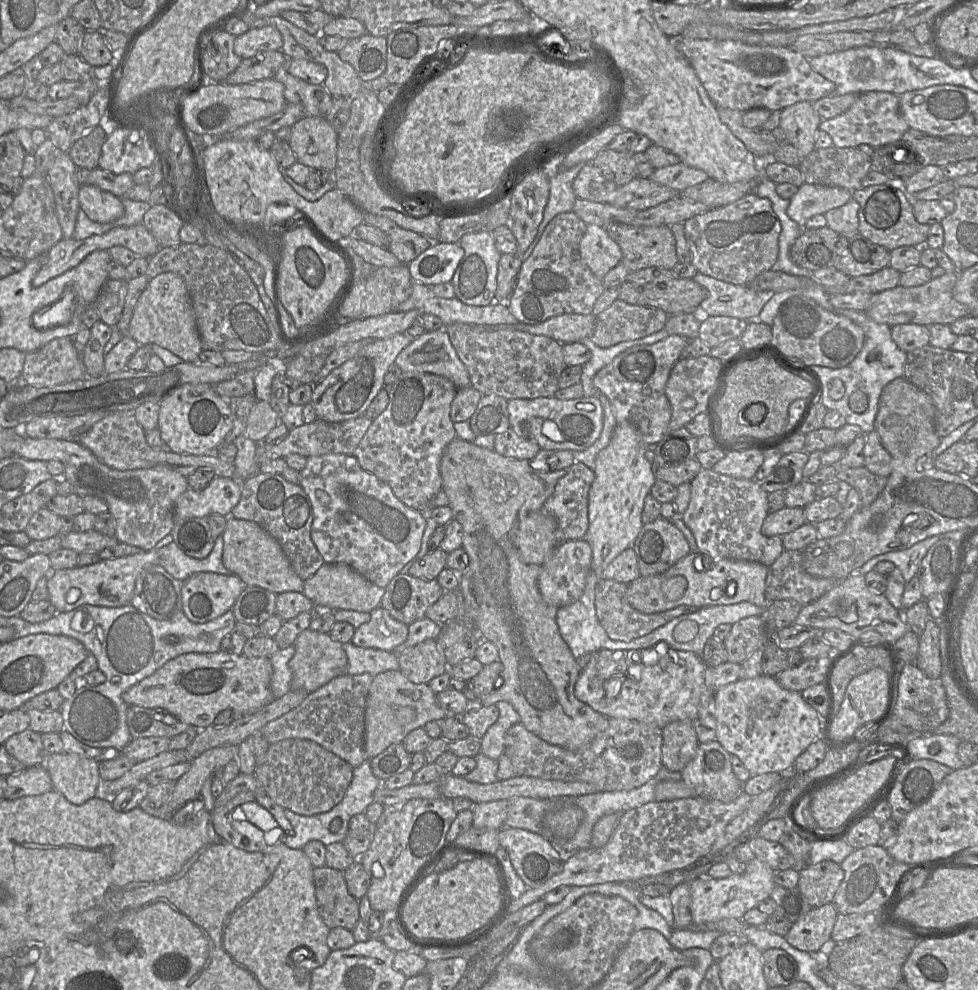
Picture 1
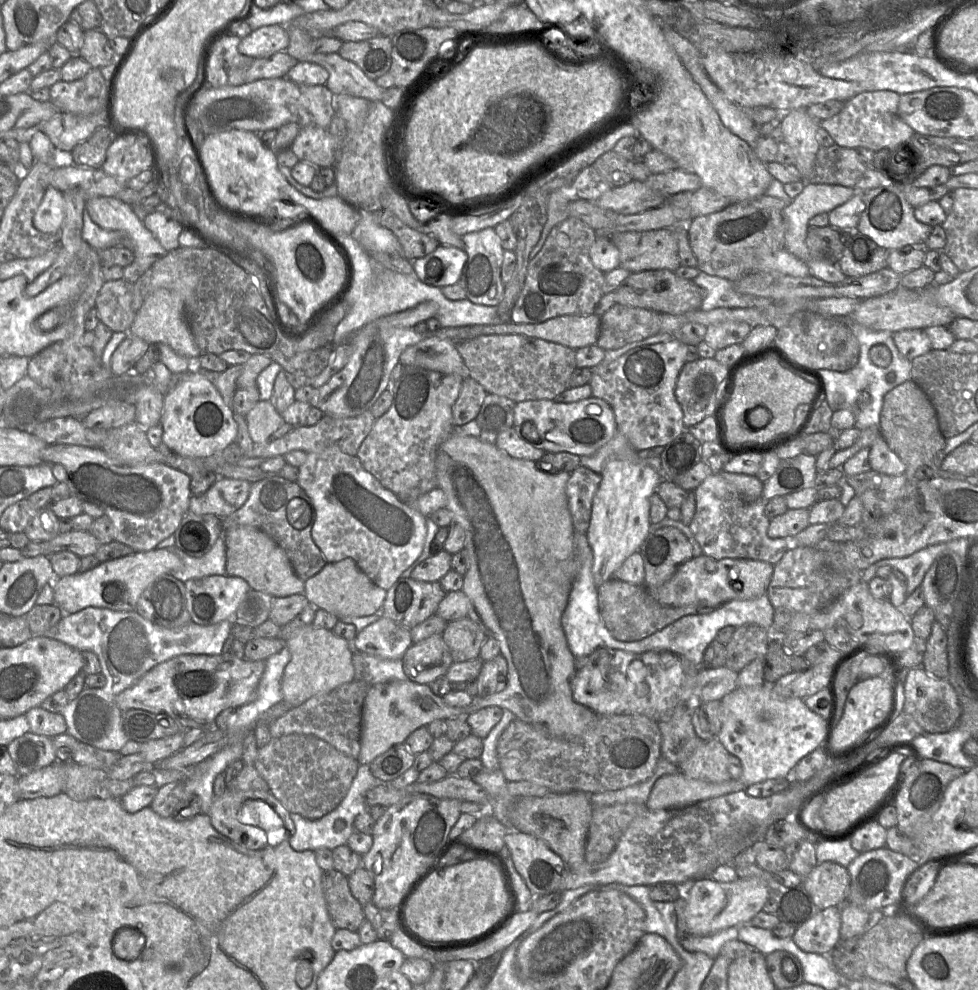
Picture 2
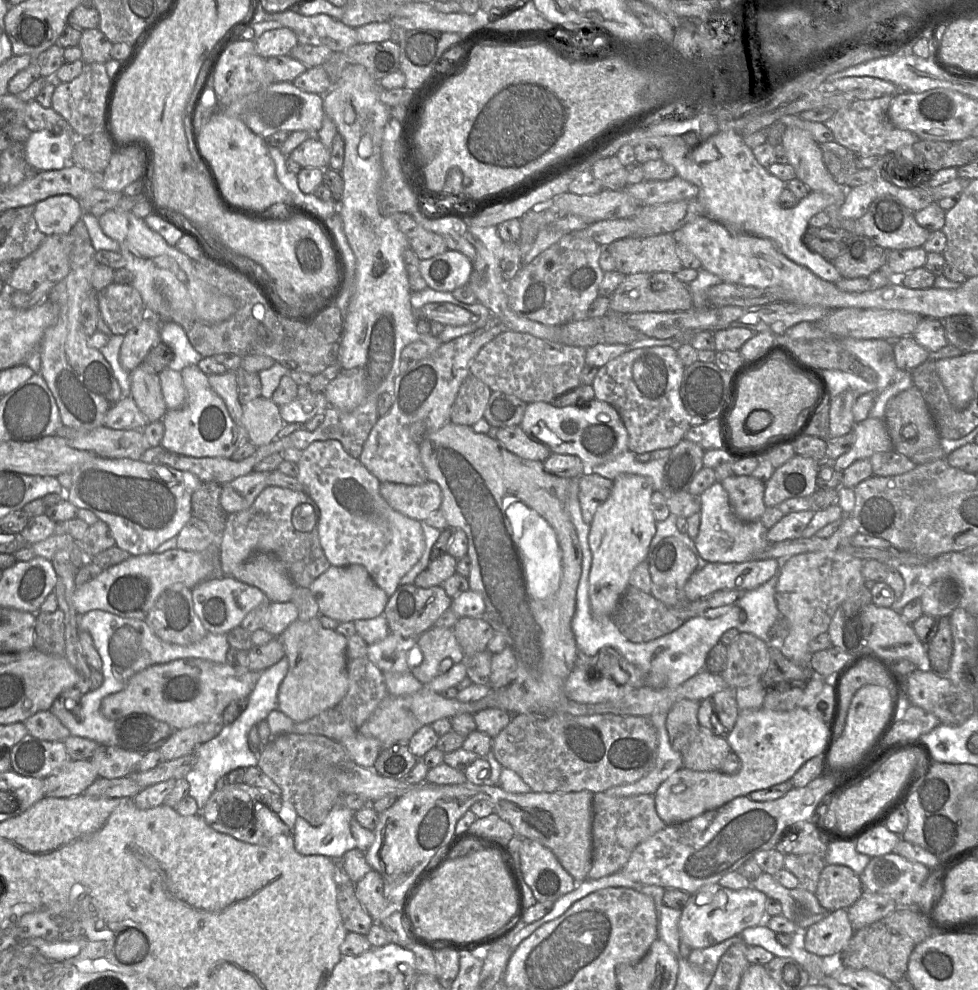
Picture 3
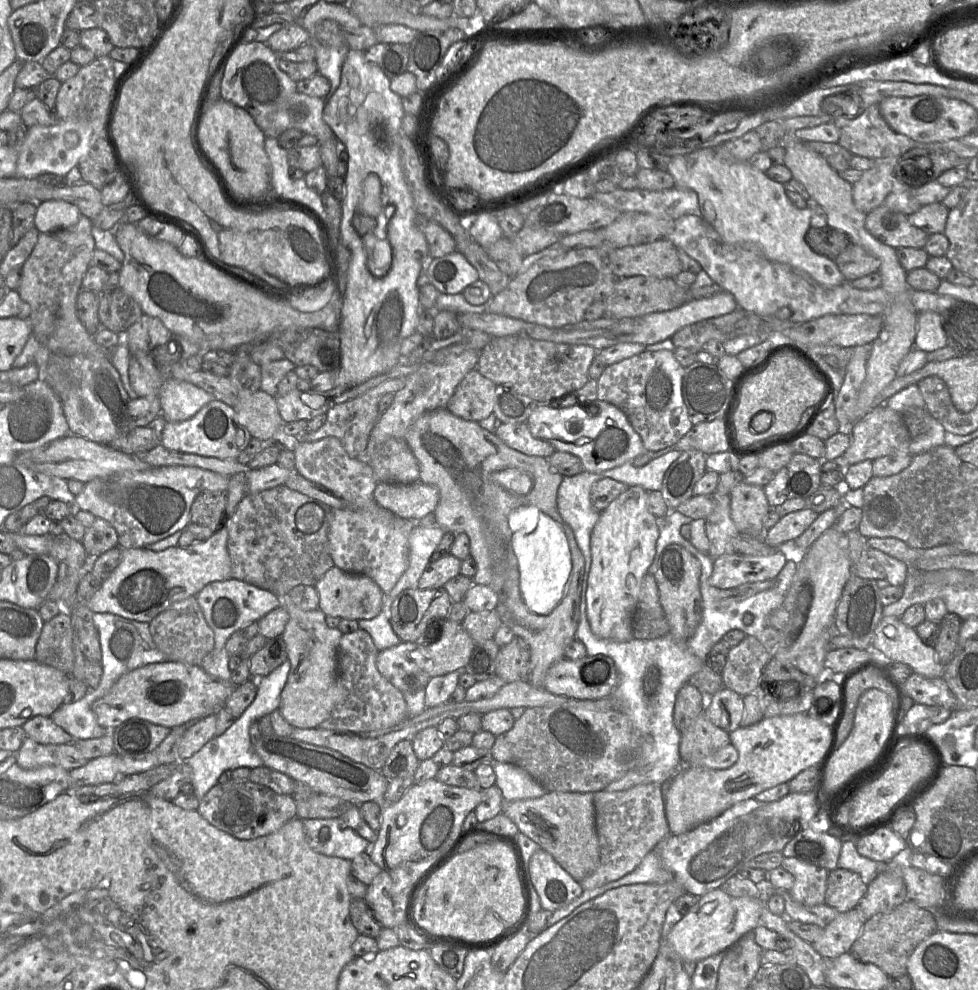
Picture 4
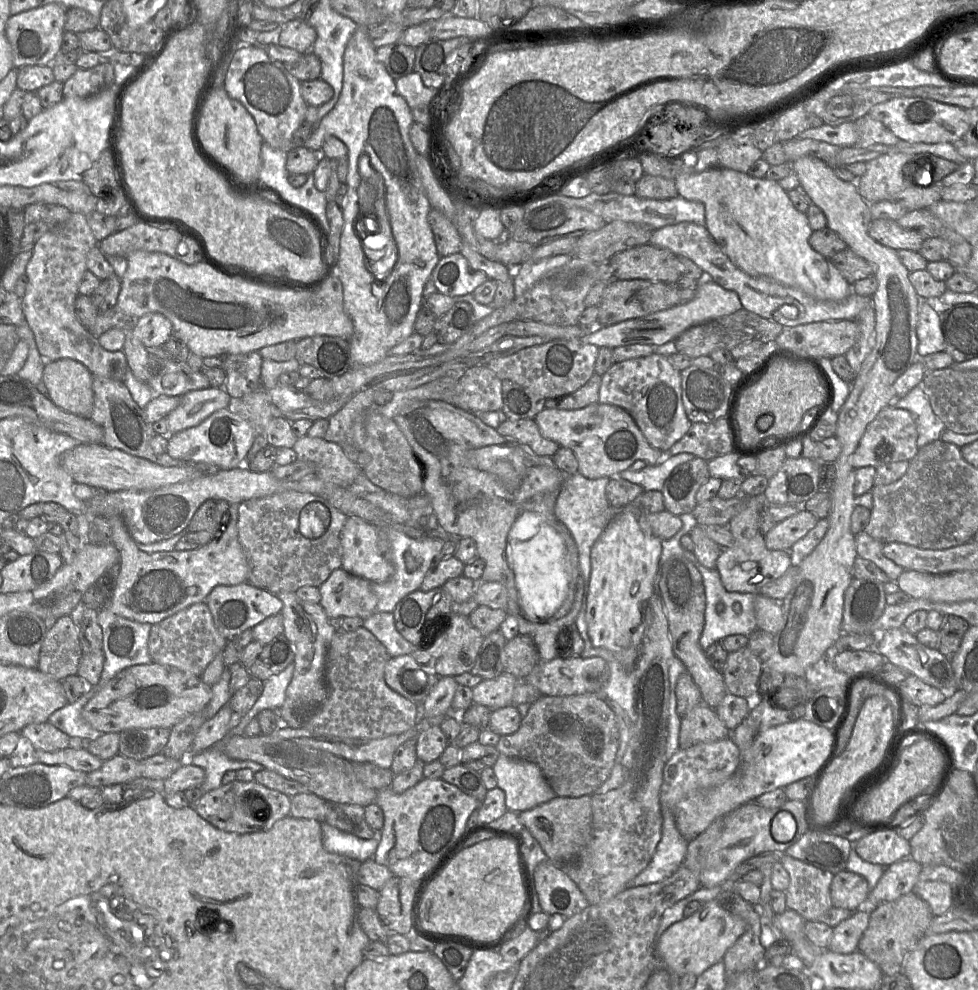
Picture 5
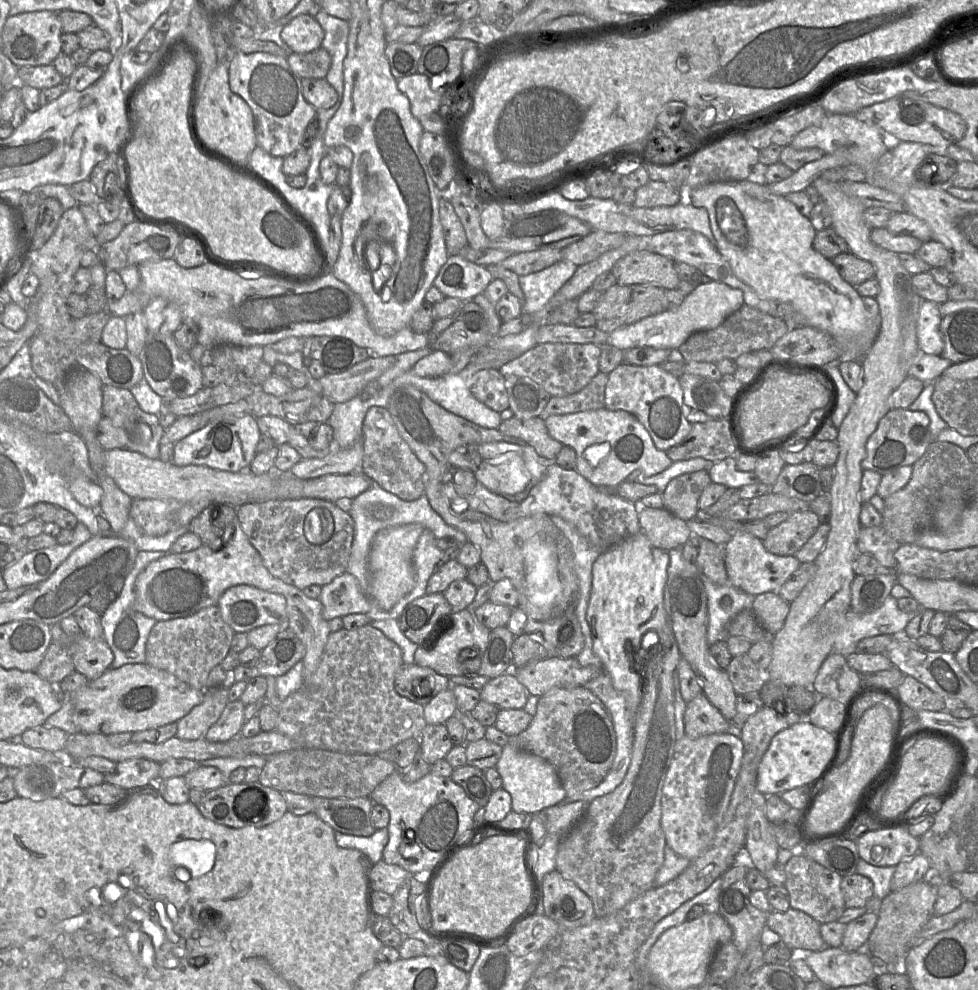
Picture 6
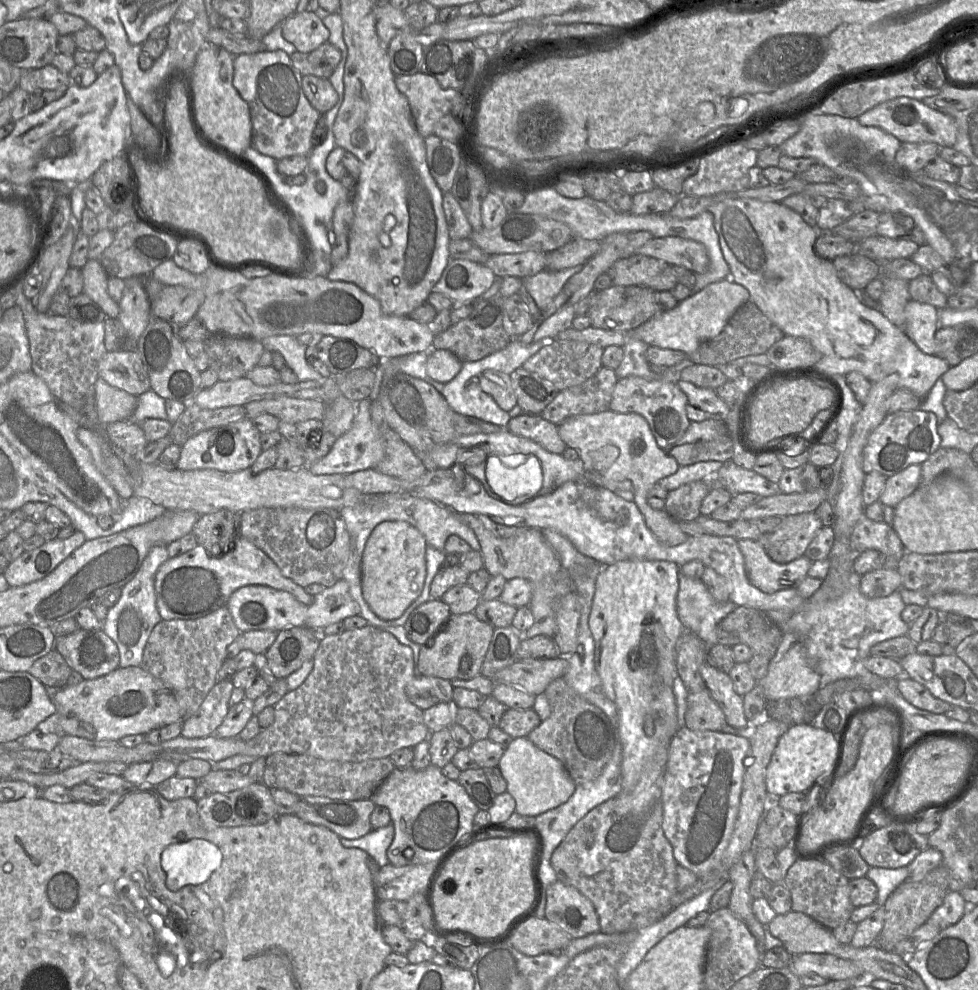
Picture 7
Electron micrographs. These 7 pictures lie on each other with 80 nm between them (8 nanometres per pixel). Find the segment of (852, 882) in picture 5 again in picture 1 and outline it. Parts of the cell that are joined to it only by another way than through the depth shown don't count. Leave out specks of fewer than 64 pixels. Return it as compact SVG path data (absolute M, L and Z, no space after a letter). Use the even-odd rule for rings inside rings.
M823 860L799 869L797 887L814 908L832 903L843 878L844 870L840 864L832 860Z

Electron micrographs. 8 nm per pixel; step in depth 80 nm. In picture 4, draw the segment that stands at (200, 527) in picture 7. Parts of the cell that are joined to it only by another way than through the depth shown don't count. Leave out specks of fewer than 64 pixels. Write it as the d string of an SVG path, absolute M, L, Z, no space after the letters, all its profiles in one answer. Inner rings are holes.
M201 492L191 506L191 523L208 527L214 533L226 527L226 503L226 492Z

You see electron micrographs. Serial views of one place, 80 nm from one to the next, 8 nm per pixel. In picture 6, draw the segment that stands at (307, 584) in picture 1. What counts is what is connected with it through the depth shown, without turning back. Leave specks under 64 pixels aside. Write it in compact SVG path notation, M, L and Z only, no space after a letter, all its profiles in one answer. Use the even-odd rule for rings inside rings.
M347 571L322 586L319 601L323 605L322 616L327 621L350 614L367 614L370 610L370 597Z

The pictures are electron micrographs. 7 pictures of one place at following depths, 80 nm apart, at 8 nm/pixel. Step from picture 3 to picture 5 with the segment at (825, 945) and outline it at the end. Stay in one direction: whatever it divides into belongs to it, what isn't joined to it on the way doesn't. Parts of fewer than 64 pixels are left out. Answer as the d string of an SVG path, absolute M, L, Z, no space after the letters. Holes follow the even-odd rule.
M864 906L833 927L833 936L827 949L839 954L857 951L859 940L869 924L870 909L870 906Z

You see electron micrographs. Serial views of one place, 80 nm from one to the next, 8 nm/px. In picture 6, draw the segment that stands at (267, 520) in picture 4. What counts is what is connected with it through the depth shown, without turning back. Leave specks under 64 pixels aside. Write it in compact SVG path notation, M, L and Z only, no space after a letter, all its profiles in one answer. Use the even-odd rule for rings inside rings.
M314 498L270 500L248 503L237 508L241 529L259 552L268 571L300 590L311 585L324 586L347 571L354 539L354 522L343 504Z

